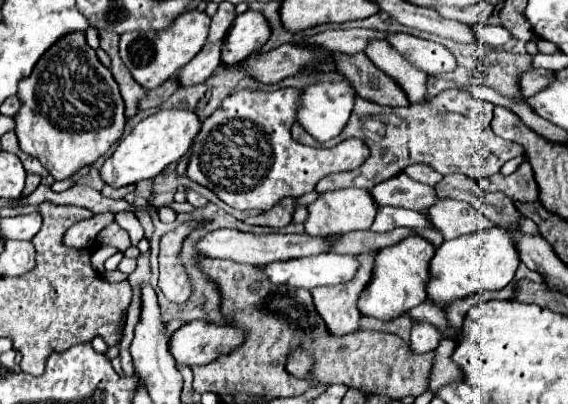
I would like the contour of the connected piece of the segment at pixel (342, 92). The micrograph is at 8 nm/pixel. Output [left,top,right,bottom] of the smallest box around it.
[296,80,356,142]

